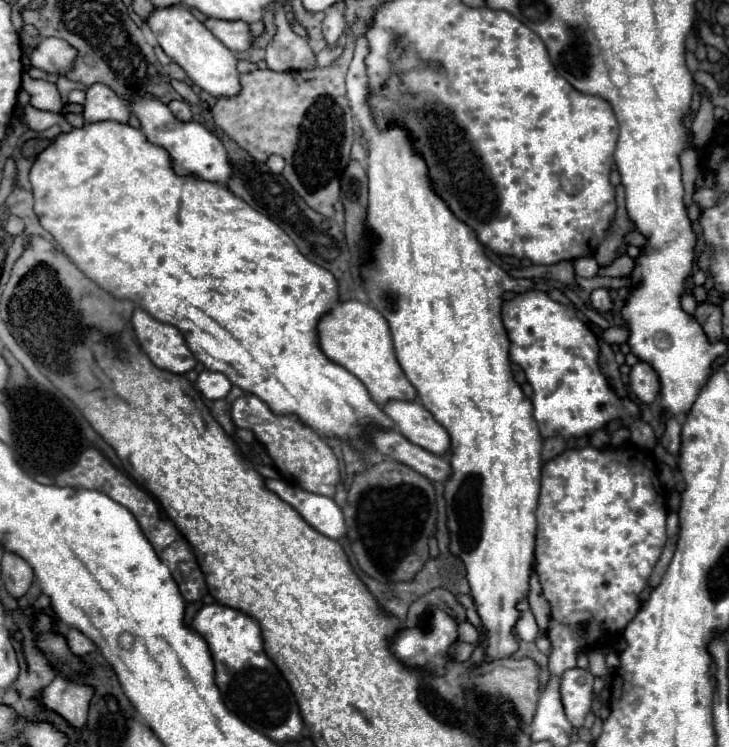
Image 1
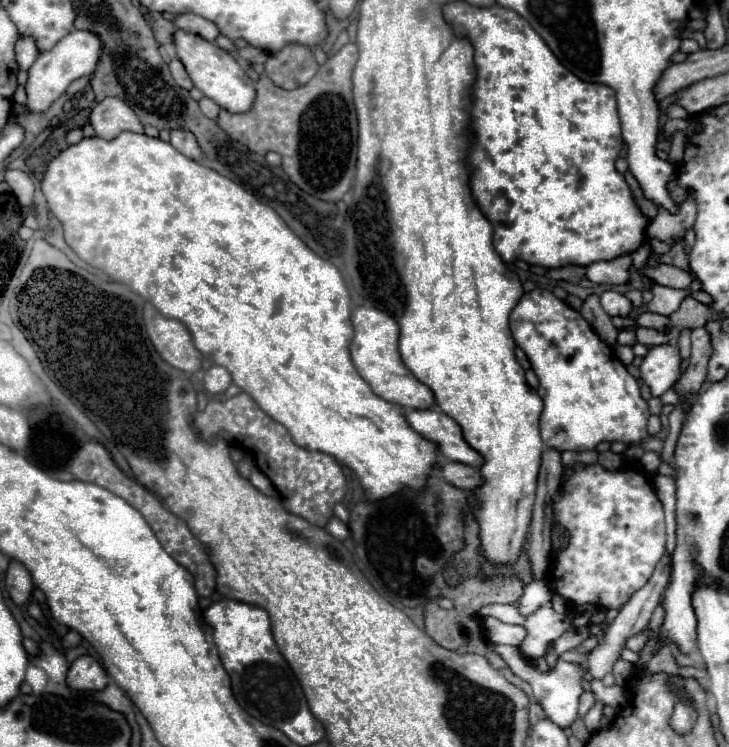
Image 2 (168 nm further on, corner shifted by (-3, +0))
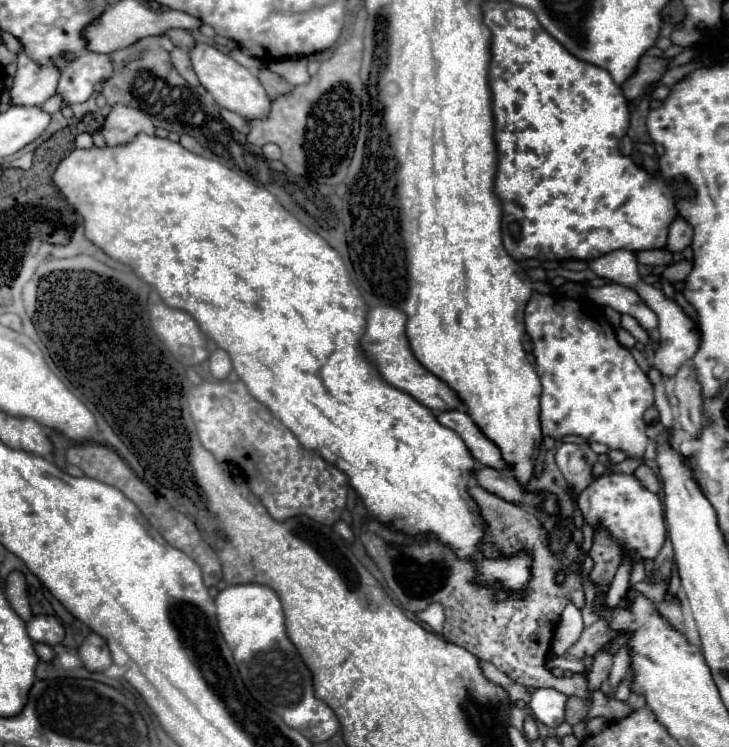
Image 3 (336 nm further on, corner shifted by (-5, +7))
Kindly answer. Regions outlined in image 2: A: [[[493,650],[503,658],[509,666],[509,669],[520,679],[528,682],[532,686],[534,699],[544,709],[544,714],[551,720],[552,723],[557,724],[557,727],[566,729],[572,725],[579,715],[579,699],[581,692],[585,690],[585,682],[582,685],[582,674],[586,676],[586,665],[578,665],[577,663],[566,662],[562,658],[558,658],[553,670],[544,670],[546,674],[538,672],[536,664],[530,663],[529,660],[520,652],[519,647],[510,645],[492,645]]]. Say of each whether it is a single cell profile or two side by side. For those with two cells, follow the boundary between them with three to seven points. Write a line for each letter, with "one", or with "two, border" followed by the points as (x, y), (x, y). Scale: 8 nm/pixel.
A: one

